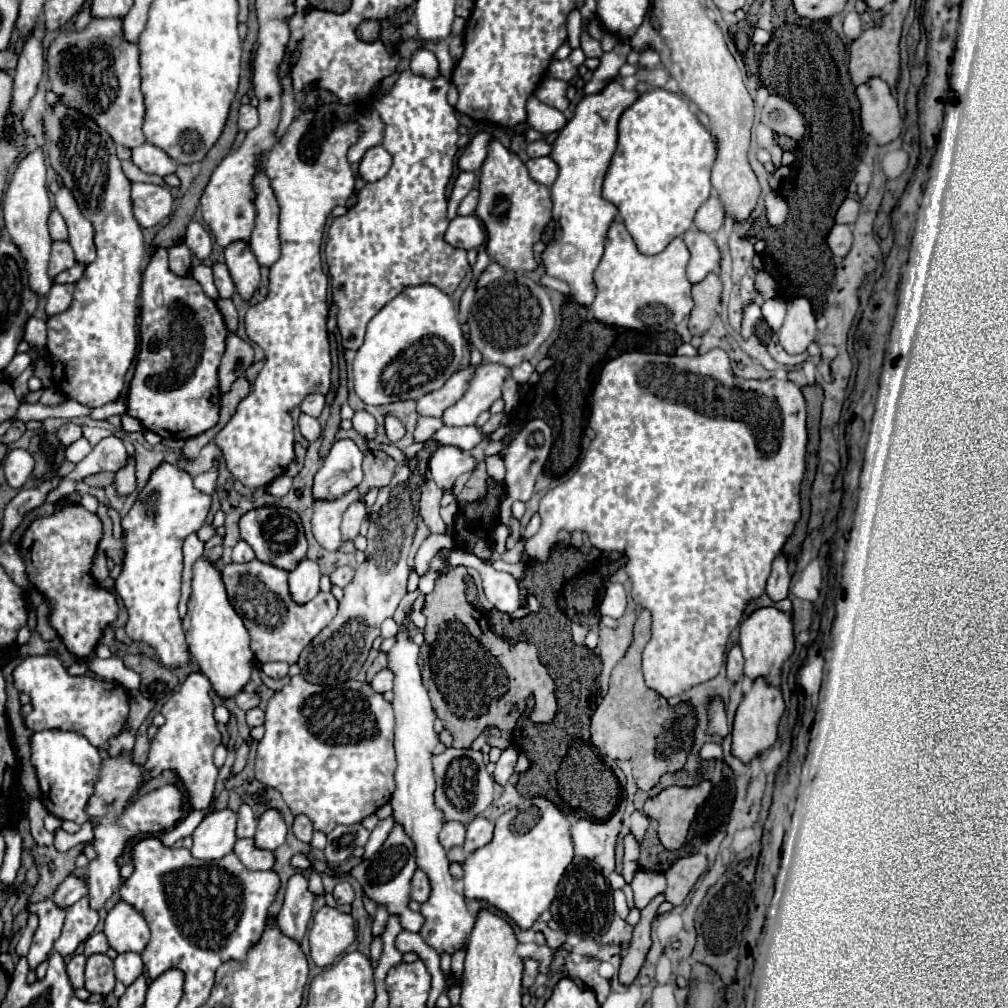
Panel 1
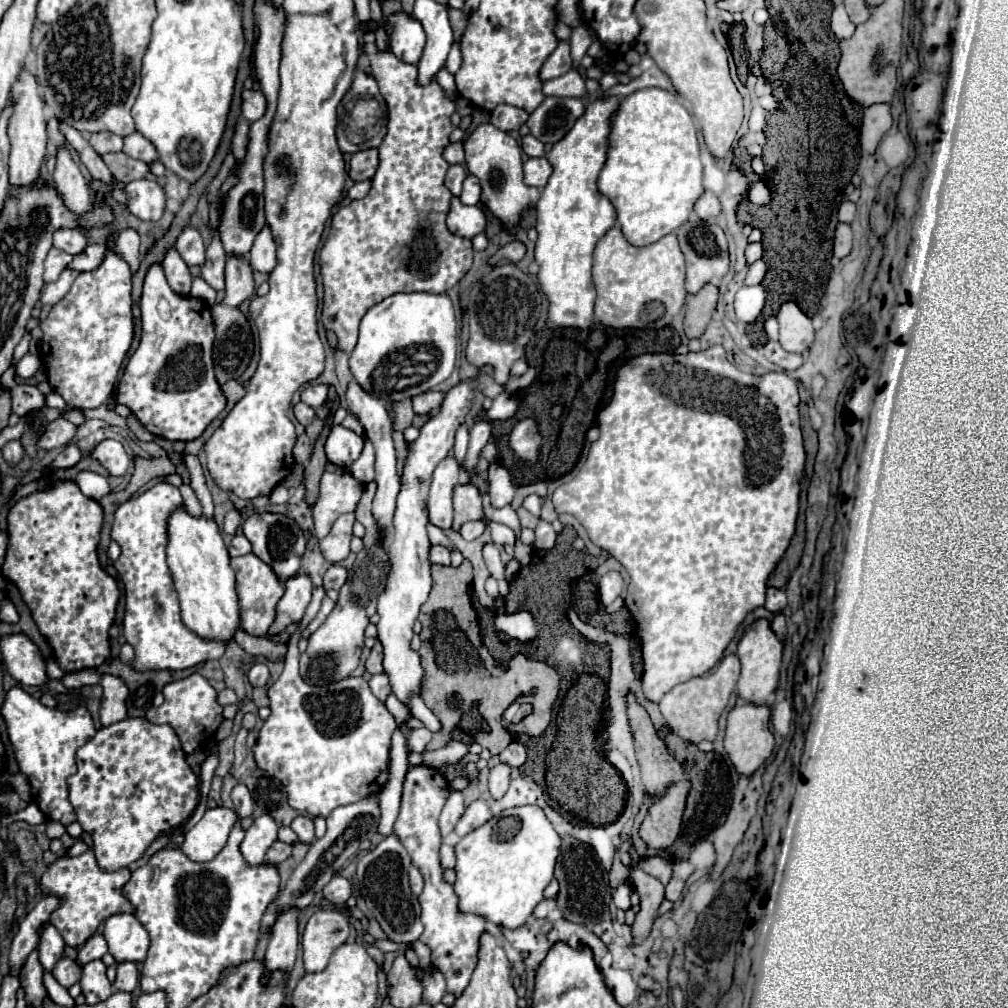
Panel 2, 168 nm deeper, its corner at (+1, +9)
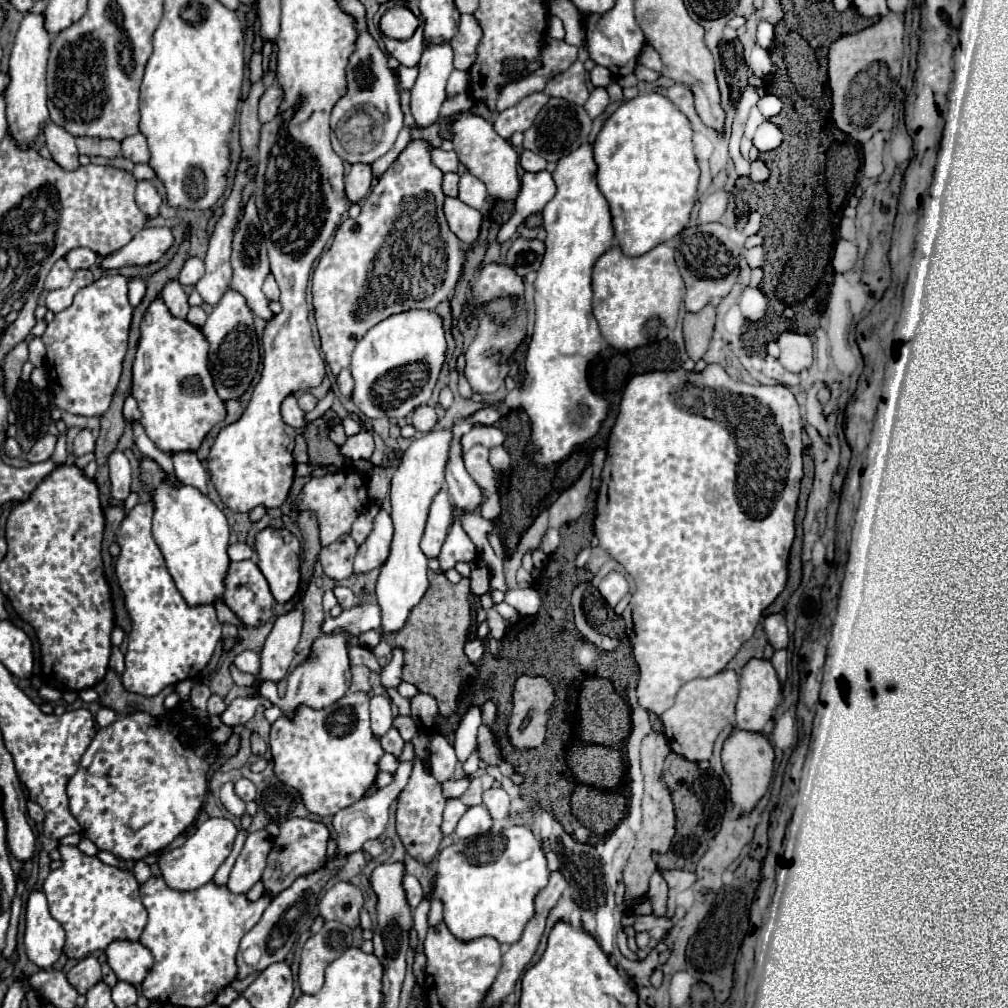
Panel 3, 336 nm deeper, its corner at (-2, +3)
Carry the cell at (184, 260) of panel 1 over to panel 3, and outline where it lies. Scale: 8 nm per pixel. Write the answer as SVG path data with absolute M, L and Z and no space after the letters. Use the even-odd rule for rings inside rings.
M169 281L161 293L169 313L173 317L179 317L179 319L185 319L187 317L187 311L189 311L189 305L187 305L187 295L183 291L183 287L179 285L179 281Z

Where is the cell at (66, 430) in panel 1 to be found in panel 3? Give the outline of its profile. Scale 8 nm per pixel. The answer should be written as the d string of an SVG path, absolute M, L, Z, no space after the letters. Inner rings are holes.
M47 435L47 437L39 439L39 441L33 445L33 449L25 455L25 459L27 459L29 463L47 461L47 459L53 455L53 451L55 451L55 443L57 443L57 437L53 437L53 435Z

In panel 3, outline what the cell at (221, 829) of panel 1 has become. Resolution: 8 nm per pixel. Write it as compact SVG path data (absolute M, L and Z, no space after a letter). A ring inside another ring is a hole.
M223 817L207 819L203 825L199 825L195 835L191 835L181 847L167 851L159 857L157 865L161 869L165 883L175 891L195 891L207 885L213 879L219 865L229 857L235 837L237 837L237 827L229 819Z

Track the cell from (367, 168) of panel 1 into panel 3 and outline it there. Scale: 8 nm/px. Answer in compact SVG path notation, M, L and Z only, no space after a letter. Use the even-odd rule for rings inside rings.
M357 163L351 167L345 179L345 197L351 203L361 203L371 191L371 167Z

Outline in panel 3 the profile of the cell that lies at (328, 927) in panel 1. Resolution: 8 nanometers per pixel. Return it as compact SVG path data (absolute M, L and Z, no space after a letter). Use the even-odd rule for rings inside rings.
M337 921L323 925L321 933L307 939L299 961L299 987L307 995L315 995L323 987L325 967L351 947L351 929Z

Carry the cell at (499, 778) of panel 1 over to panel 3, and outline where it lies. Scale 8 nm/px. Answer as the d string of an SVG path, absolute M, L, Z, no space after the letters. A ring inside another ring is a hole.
M493 787L493 789L489 789L489 791L483 793L483 805L487 807L487 811L491 813L491 817L495 821L503 821L509 815L511 799L509 799L509 795L507 795L505 789Z

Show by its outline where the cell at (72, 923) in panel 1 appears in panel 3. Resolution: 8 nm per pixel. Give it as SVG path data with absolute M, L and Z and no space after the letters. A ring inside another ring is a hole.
M59 847L63 865L49 873L43 891L49 901L51 915L67 933L63 953L69 959L83 959L93 951L105 951L113 941L137 941L147 911L139 897L139 883L133 873L101 863L97 857L81 853L77 847Z

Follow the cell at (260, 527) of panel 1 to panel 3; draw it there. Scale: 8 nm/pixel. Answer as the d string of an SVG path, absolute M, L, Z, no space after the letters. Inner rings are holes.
M263 529L257 533L259 569L265 575L275 603L283 605L299 591L299 541L287 529Z

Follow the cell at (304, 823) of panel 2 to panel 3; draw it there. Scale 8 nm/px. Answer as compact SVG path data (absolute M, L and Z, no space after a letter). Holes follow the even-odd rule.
M293 817L293 819L283 821L279 825L279 835L271 839L271 853L267 857L267 867L265 867L263 877L261 877L265 893L269 897L275 897L283 889L291 887L291 883L295 879L323 869L323 865L327 863L327 843L329 843L329 839L331 839L329 829L319 821L301 819L301 817Z

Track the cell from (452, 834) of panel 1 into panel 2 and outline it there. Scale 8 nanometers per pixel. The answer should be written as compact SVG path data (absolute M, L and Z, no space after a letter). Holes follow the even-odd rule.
M452 791L446 805L444 805L444 809L442 809L442 815L440 815L440 831L442 831L442 835L448 835L448 833L454 831L458 819L464 815L464 809L466 809L466 805L462 801L462 793Z

